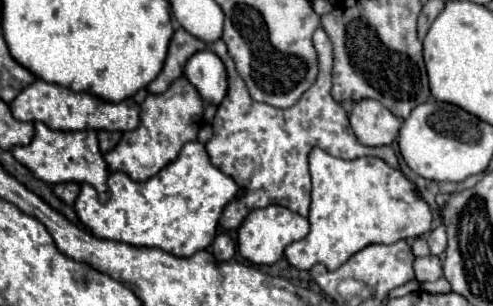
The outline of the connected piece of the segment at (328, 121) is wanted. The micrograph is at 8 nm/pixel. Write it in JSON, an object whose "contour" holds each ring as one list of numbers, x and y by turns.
{"contour":[[317,28,313,34,313,46,317,50,319,74,315,84,303,92,297,104,291,108,275,108,263,102,255,102,247,90,247,84,235,70,235,60,227,52,227,44,217,40,211,44,211,50,223,60,229,74,229,90,223,102,217,108,213,120,213,138,205,144,211,162,231,176,241,188,247,188,247,194,241,200,233,200,227,204,221,216,221,226,227,232,235,232,247,214,259,210,263,206,279,204,301,216,309,214,311,204,311,184,307,184,307,156,313,146,327,150,333,156,345,156,347,160,359,156,377,156,387,164,399,168,395,152,391,146,363,146,355,132,349,126,349,118,345,110,331,98,331,42,327,34]]}

